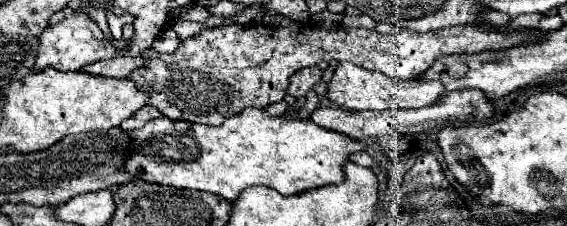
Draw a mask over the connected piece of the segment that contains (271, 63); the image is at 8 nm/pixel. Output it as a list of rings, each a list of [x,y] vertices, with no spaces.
[[[230,24],[230,26],[220,26],[220,28],[214,28],[214,30],[202,30],[198,36],[186,38],[184,42],[180,42],[180,46],[172,54],[158,54],[152,48],[144,50],[140,56],[146,60],[146,64],[132,70],[132,74],[128,78],[134,80],[138,90],[150,94],[148,106],[162,112],[162,116],[168,116],[172,120],[188,120],[188,122],[200,122],[200,124],[208,124],[208,126],[220,126],[222,118],[236,116],[248,106],[266,108],[270,104],[282,102],[282,98],[286,96],[290,74],[294,74],[300,68],[314,66],[322,60],[324,62],[330,62],[330,60],[344,62],[346,60],[346,62],[352,62],[352,64],[366,68],[366,70],[378,70],[378,72],[392,76],[396,80],[424,80],[420,78],[420,74],[426,72],[438,56],[472,54],[472,52],[488,50],[488,46],[502,48],[502,46],[512,46],[516,42],[528,42],[528,40],[536,40],[536,38],[542,38],[542,34],[532,32],[530,36],[526,36],[526,34],[518,34],[514,30],[510,30],[510,32],[490,32],[490,30],[484,30],[484,28],[470,26],[470,24],[468,26],[452,26],[452,28],[427,33],[401,29],[394,36],[380,36],[374,30],[350,28],[350,26],[344,26],[344,24],[338,26],[338,28],[332,28],[332,30],[324,30],[316,24],[310,24],[310,26],[292,24],[292,26],[286,26],[286,28],[264,26],[264,24],[254,24],[254,26],[242,28],[242,26]]]

